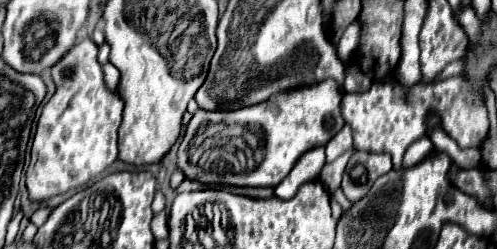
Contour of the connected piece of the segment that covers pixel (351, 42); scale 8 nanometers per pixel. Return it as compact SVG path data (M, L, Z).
M353 21L343 33L337 47L338 56L348 60L356 51L360 43L361 25L358 21Z

